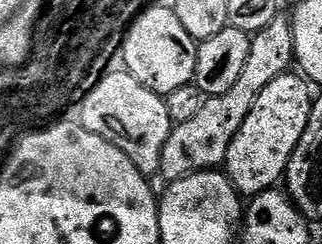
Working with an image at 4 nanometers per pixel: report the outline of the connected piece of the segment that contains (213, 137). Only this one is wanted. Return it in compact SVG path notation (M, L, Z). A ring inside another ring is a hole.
M287 18L270 21L266 29L257 31L252 36L250 57L246 57L246 69L242 69L242 77L238 77L234 89L205 98L202 109L198 109L198 114L192 120L173 126L166 141L166 149L162 149L159 174L165 175L165 180L175 181L199 171L217 170L230 149L230 141L238 137L242 121L250 117L250 109L254 109L258 93L262 93L262 89L266 89L266 85L270 85L270 81L274 81L279 75L289 74L295 58L292 25Z

